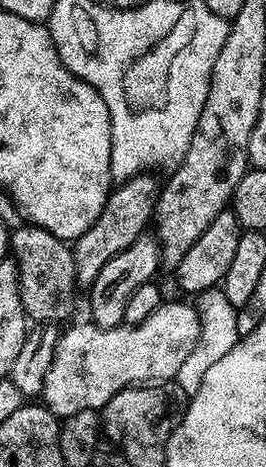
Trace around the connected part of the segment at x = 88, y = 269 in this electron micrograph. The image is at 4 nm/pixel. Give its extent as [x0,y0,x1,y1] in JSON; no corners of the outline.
[73,173,160,288]

